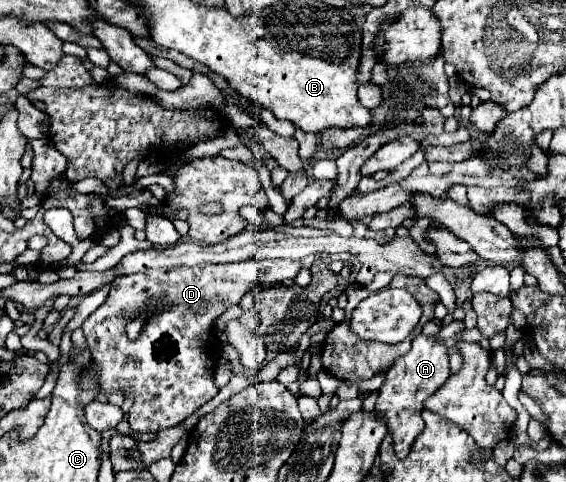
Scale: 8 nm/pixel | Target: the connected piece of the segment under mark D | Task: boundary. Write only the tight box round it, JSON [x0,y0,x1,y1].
[83,259,301,433]

